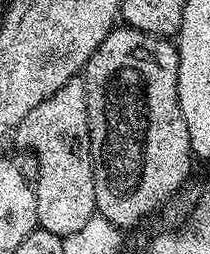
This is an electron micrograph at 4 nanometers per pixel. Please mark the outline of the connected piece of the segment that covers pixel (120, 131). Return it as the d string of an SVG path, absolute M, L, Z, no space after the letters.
M125 25L115 26L104 37L104 41L92 53L84 68L86 80L86 96L88 97L88 129L90 130L90 156L94 166L94 188L96 189L97 214L108 217L112 225L123 229L129 229L137 225L141 219L146 219L161 203L170 199L170 194L182 183L182 178L190 171L190 138L188 137L188 125L184 125L184 113L180 113L180 97L178 96L178 49L169 38L161 35L149 35L138 31L135 27Z

